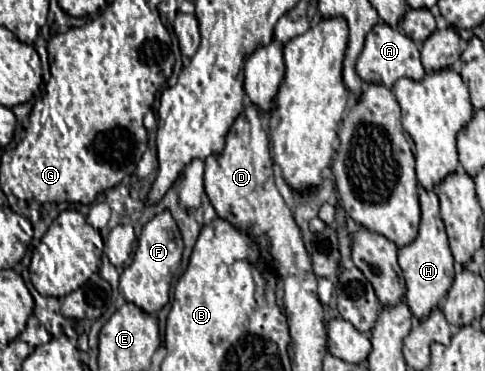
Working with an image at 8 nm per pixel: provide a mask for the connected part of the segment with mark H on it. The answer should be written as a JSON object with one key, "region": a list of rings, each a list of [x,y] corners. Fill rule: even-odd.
{"region":[[[420,187],[418,191],[420,191],[420,211],[422,211],[420,229],[412,243],[398,249],[398,263],[406,279],[406,303],[418,319],[424,319],[444,299],[444,293],[448,293],[454,277],[454,259],[448,247],[444,223],[440,219],[436,193],[424,187]]]}

